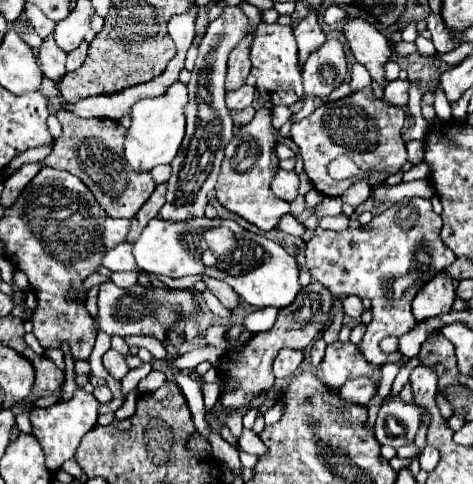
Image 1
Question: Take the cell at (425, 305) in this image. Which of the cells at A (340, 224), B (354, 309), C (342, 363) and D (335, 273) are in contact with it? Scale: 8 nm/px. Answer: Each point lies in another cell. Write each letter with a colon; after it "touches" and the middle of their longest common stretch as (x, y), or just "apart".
A: apart
B: apart
C: apart
D: touches (417, 293)

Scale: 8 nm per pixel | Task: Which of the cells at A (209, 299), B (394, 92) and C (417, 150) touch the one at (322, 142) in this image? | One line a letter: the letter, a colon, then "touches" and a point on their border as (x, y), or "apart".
A: apart
B: touches (394, 104)
C: touches (405, 152)

